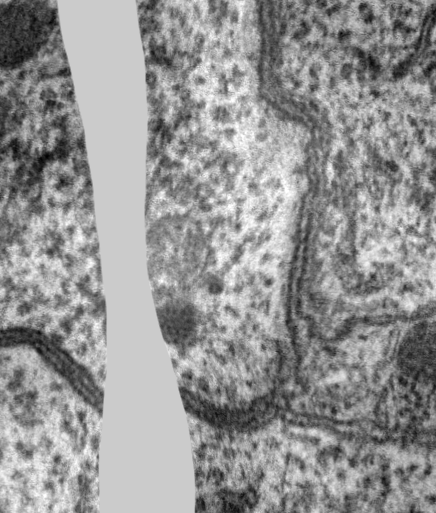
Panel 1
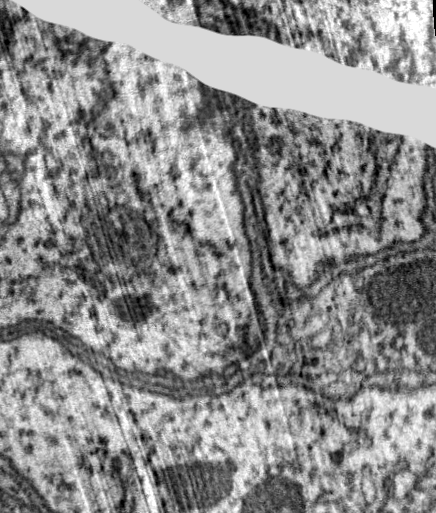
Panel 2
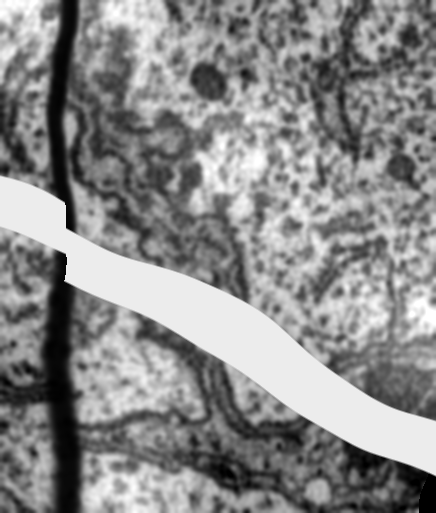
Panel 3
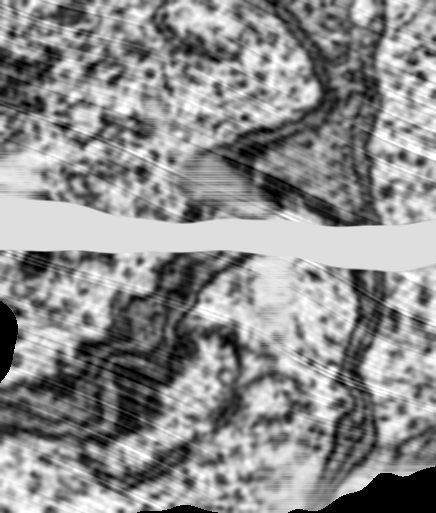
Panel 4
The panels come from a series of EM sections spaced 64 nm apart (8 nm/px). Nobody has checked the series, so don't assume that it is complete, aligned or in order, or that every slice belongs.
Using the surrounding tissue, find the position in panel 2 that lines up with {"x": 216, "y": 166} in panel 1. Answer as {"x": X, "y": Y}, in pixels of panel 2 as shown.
{"x": 147, "y": 146}

